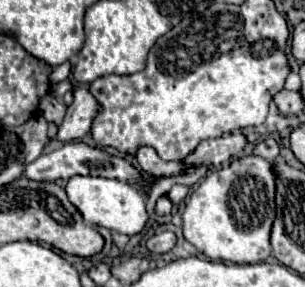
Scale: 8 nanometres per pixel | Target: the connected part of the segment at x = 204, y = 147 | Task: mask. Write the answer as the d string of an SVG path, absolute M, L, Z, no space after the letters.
M240 132L202 140L202 144L198 144L198 148L194 152L190 152L190 156L186 156L182 162L192 164L196 168L206 166L208 170L214 170L214 168L220 168L220 164L228 162L232 156L240 156L240 152L244 150L246 144L248 144L248 140Z

